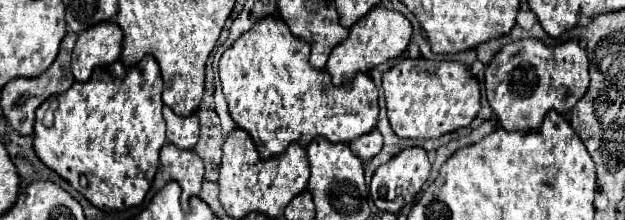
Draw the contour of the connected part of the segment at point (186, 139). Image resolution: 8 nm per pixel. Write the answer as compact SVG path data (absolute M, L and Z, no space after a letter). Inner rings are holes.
M163 107L163 117L167 121L167 141L181 147L193 149L199 139L199 119L197 115L175 115L169 107Z

